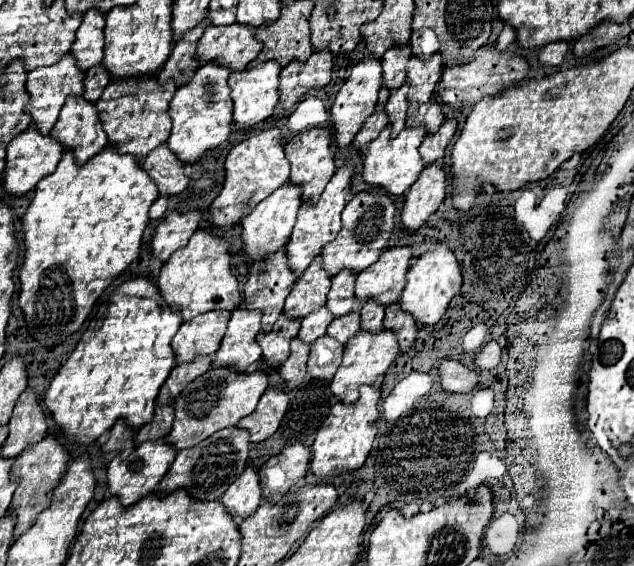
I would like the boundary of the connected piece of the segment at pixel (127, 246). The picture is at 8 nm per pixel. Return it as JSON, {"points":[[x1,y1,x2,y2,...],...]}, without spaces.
{"points":[[106,147,92,157,84,167,78,167,74,153,66,151,54,175,44,177,34,191,34,199,22,219,24,235,24,263,20,277,20,309,24,311,26,329,44,347,56,347,76,333,88,319,100,295,110,283,120,277,128,265,138,259,142,247,142,233,148,225,148,209,158,199,154,181,140,169,132,155,120,155]]}

